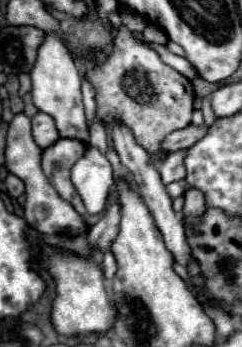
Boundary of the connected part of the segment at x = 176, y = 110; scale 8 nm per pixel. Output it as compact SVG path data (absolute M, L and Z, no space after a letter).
M124 26L118 28L112 54L100 68L88 70L88 80L92 80L92 86L96 88L98 118L104 122L120 118L122 124L132 130L136 142L152 156L160 152L160 144L170 132L186 128L192 120L196 98L192 82L166 66L154 50L134 38L134 34Z

